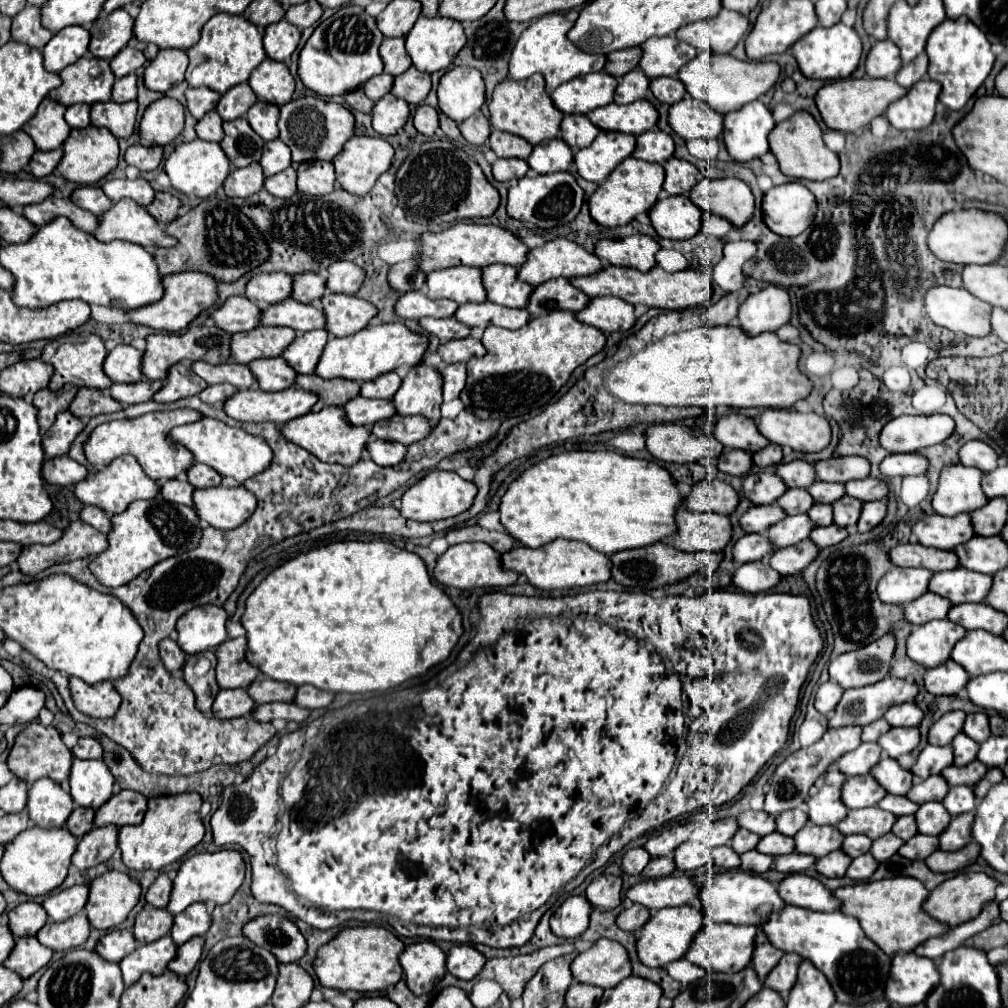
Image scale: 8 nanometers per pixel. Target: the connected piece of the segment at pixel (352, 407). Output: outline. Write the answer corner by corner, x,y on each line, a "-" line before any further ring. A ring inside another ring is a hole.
354,396
346,406
344,412
348,420
356,426
372,426
376,420
384,420
394,416
394,404
390,400
370,400
362,396

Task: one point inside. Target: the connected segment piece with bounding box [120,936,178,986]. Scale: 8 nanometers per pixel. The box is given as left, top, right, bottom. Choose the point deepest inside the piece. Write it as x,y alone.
154,958

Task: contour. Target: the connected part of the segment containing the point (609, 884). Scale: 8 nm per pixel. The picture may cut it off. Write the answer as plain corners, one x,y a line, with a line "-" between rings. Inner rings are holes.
600,876
586,888
586,898
594,908
600,910
614,910
620,904
620,876

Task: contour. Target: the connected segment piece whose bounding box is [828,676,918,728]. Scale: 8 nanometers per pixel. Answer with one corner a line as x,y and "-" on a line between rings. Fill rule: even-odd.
890,676
870,686
846,690
836,710
828,718
828,728
840,728
850,724
858,724
858,726
870,724
882,718
890,706
912,702
916,694
918,694
916,684
900,678
890,678

